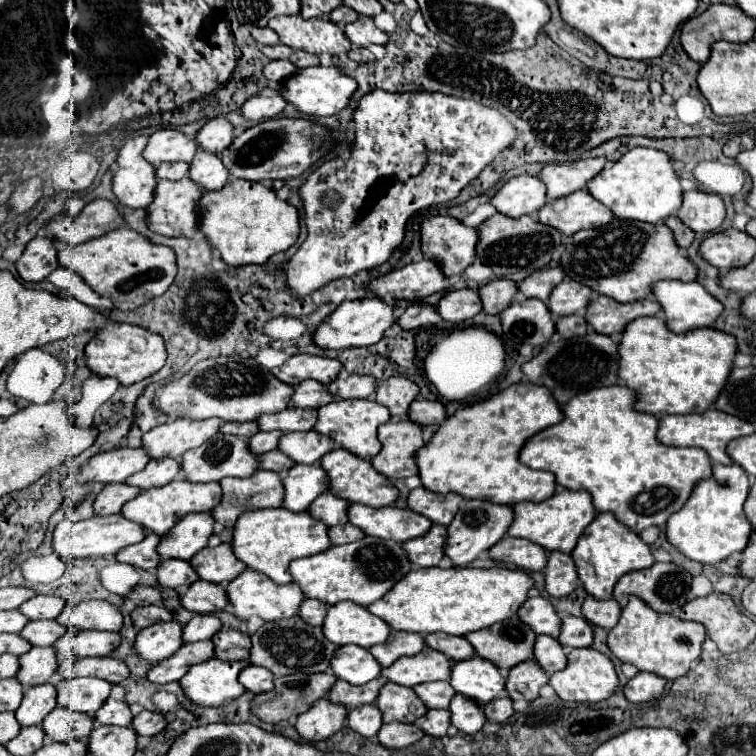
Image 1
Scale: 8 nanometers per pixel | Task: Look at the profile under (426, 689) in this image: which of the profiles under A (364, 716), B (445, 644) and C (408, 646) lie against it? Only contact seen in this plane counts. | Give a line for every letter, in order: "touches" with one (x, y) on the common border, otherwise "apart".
A: apart
B: apart
C: apart

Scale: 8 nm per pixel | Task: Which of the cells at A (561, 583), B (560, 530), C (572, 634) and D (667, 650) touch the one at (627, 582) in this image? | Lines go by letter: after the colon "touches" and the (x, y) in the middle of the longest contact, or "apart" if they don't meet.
A: apart
B: apart
C: apart
D: touches (648, 606)

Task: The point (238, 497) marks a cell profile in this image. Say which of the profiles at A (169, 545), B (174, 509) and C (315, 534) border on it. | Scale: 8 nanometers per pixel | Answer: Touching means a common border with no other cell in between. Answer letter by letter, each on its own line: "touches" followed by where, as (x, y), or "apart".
A: touches (212, 517)
B: touches (220, 497)
C: touches (253, 510)

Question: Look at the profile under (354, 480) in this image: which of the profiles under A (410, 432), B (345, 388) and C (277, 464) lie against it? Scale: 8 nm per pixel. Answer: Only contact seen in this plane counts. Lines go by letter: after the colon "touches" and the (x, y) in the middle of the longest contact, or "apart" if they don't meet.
A: touches (378, 471)
B: apart
C: apart

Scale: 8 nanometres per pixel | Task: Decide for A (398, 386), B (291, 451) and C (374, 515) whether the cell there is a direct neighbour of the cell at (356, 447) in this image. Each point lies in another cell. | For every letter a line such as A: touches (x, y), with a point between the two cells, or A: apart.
A: touches (383, 405)
B: touches (326, 436)
C: apart

